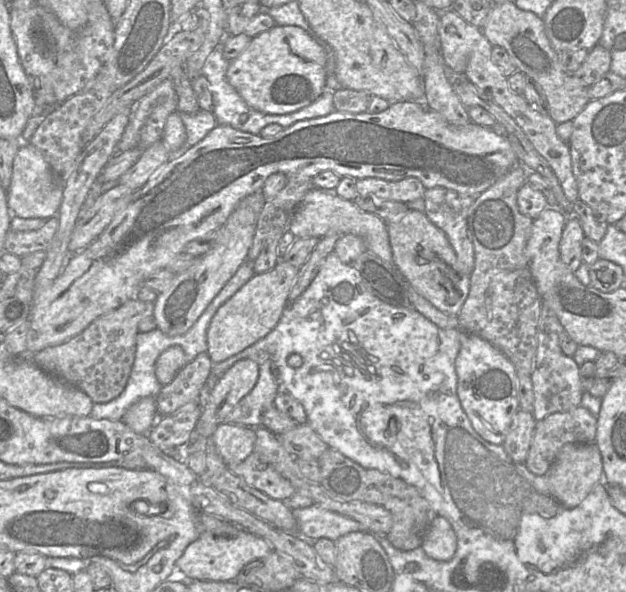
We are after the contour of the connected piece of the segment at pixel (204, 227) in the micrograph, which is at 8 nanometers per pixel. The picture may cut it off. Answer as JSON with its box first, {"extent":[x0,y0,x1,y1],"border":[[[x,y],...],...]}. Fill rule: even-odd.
{"extent":[27,101,519,355],"border":[[[420,101],[391,103],[385,111],[380,113],[364,112],[354,114],[334,111],[323,117],[298,121],[270,138],[263,138],[259,134],[251,134],[227,125],[217,124],[202,140],[191,146],[183,155],[167,161],[163,166],[157,169],[143,187],[135,190],[126,206],[114,217],[101,235],[87,248],[77,254],[73,254],[58,278],[50,286],[43,289],[38,296],[35,296],[30,313],[31,329],[27,338],[27,353],[29,355],[34,354],[47,347],[56,346],[68,341],[83,332],[98,318],[134,298],[146,277],[160,269],[167,268],[170,261],[184,251],[188,242],[202,238],[223,226],[237,205],[245,197],[260,191],[267,178],[275,173],[283,173],[288,179],[309,179],[323,171],[332,171],[341,177],[352,177],[355,179],[375,177],[387,181],[400,181],[406,178],[417,178],[422,182],[426,190],[444,187],[462,195],[478,196],[479,193],[488,190],[498,180],[503,178],[509,171],[518,165],[519,162],[507,136],[500,136],[494,133],[492,129],[482,127],[473,122],[469,122],[465,125],[454,124],[447,120],[444,115],[429,109]]]}

